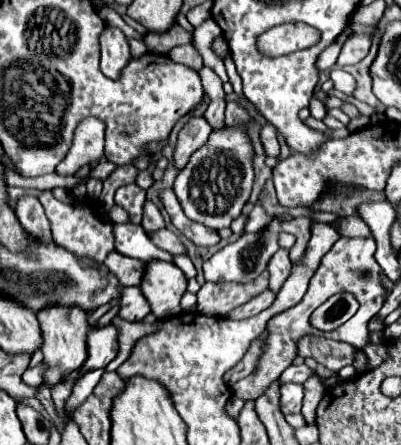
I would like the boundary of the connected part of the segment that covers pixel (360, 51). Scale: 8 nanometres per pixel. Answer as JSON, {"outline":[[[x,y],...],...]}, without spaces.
{"outline":[[[378,24],[374,26],[374,34],[352,34],[346,42],[344,42],[344,46],[342,46],[342,50],[340,50],[340,56],[338,56],[338,66],[348,66],[348,64],[356,64],[356,62],[360,62],[366,54],[368,54],[368,50],[370,50],[370,46],[372,46],[372,40],[378,36]]]}

